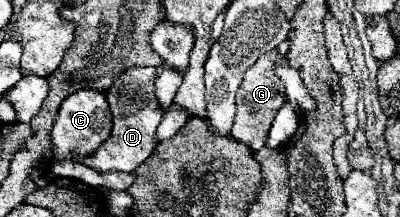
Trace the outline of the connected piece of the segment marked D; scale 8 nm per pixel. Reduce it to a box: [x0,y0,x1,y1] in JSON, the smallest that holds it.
[74,66,162,172]

